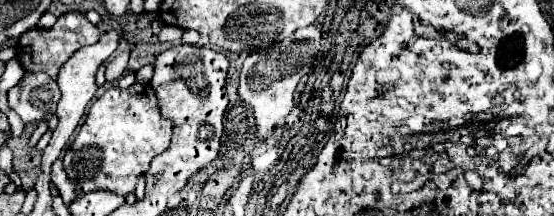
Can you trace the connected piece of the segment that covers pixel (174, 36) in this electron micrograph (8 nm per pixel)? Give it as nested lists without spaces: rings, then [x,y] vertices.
[[[165,25],[161,29],[161,33],[159,33],[159,41],[163,41],[163,43],[179,43],[181,41],[181,35],[183,35],[183,29]]]

